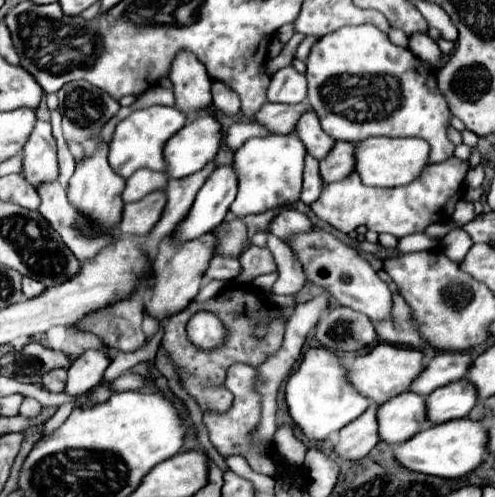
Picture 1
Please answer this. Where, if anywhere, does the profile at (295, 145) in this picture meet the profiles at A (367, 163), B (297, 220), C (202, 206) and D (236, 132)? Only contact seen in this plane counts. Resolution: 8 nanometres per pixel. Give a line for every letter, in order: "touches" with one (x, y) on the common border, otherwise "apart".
A: apart
B: touches (287, 207)
C: touches (237, 185)
D: touches (252, 137)

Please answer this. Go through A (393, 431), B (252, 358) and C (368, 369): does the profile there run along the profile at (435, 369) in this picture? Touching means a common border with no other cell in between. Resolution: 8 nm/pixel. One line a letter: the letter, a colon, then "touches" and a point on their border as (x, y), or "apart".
A: touches (417, 393)
B: apart
C: touches (420, 374)

